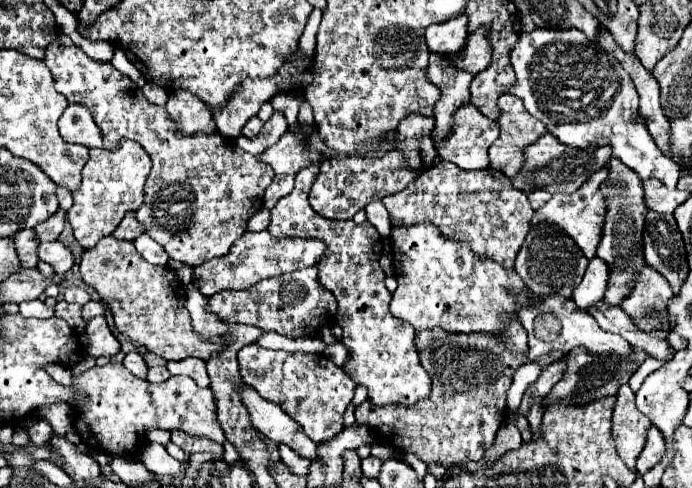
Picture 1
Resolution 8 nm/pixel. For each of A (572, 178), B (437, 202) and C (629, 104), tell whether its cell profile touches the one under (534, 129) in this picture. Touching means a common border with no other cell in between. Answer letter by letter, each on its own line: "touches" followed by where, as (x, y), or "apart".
A: touches (524, 156)
B: touches (501, 172)
C: touches (529, 112)

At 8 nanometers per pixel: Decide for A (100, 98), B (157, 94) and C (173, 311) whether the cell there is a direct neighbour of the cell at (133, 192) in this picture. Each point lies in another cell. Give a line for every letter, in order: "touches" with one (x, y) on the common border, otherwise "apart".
A: touches (149, 158)
B: apart
C: touches (97, 242)

